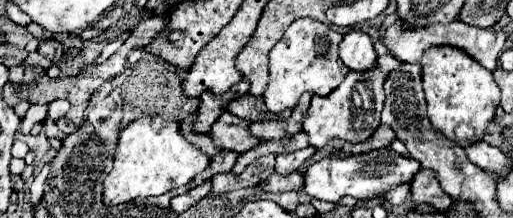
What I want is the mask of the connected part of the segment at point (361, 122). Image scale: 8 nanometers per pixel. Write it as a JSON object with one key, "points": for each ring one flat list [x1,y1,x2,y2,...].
{"points":[[386,53,378,57,378,67,368,73,348,73,348,77,328,97,312,97,312,105,302,119,302,131,308,135,308,145,322,149,330,139,366,141,380,125,380,111,384,107,384,77,396,69,400,61]]}

